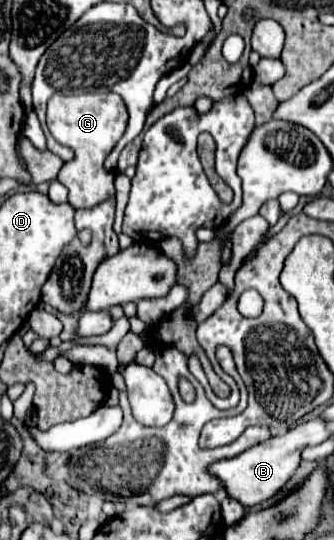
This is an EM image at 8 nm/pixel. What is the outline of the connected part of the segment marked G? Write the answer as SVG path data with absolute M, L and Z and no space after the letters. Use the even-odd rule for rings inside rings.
M109 92L83 93L83 95L53 95L51 101L47 103L46 124L51 131L51 135L55 137L55 141L59 141L61 145L67 145L69 149L75 151L75 159L65 163L59 171L59 183L63 183L68 189L68 203L71 203L75 209L85 209L85 207L93 207L97 205L97 201L105 201L109 197L115 195L115 187L113 187L113 173L103 169L103 161L105 157L111 153L111 149L115 147L115 143L121 139L125 125L127 125L127 109L125 109L124 101L119 95Z

